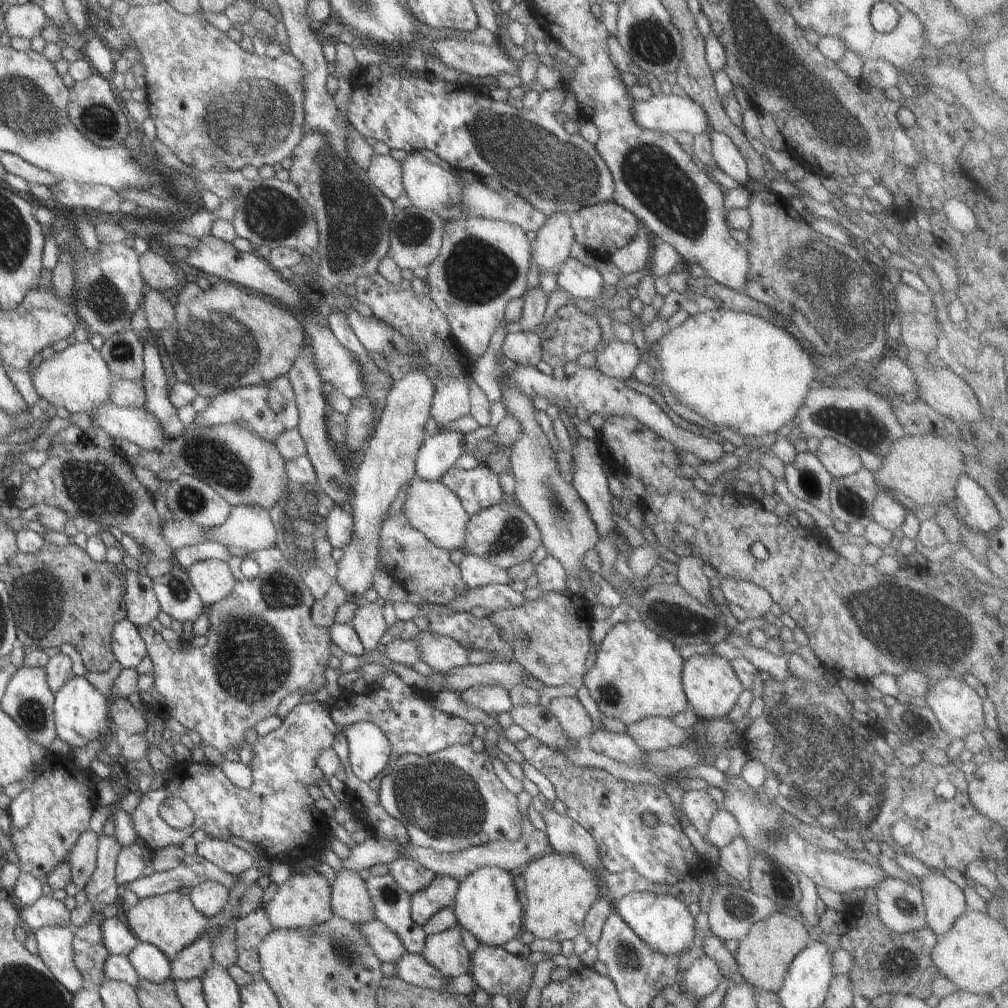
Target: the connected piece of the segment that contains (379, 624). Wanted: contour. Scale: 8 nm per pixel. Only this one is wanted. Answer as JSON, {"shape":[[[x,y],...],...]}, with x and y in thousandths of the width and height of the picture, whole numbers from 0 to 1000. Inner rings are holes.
{"shape":[[[361,597],[355,601],[344,620],[352,627],[362,649],[370,648],[374,638],[385,632],[379,603],[374,599]]]}

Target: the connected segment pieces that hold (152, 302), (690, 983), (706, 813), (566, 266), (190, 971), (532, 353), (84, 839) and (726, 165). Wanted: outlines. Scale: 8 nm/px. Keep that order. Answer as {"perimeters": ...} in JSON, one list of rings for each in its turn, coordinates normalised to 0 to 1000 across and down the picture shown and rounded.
{"perimeters":[[[[145,287],[140,298],[140,308],[144,313],[146,330],[162,328],[174,317],[173,305],[160,289]]],[[[695,946],[689,950],[684,959],[677,965],[673,981],[688,986],[692,992],[703,988],[717,970],[716,965],[711,960],[711,956]]],[[[684,783],[678,786],[674,794],[674,802],[695,830],[701,823],[703,813],[712,806],[709,795],[700,784]]],[[[568,256],[557,262],[552,275],[555,287],[564,295],[586,299],[597,291],[599,281],[594,270]]],[[[205,922],[193,935],[182,940],[174,950],[168,954],[168,968],[170,972],[186,972],[199,968],[203,960],[211,955],[209,952],[209,935],[205,931]]],[[[534,329],[503,330],[496,351],[503,359],[531,364],[538,357]]],[[[87,821],[74,833],[64,852],[69,862],[69,875],[78,884],[92,866],[94,843],[96,843],[96,827]]],[[[707,130],[702,135],[705,147],[705,157],[709,159],[711,168],[723,175],[728,180],[739,182],[741,165],[737,155],[729,148],[725,139],[717,131]]]]}

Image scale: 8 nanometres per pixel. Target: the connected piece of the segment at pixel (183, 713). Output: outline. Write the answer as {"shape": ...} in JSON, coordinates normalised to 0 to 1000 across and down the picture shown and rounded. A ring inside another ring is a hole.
{"shape":[[[274,542],[246,547],[241,552],[229,552],[224,557],[231,571],[231,585],[219,595],[202,603],[207,614],[205,637],[193,643],[186,635],[179,636],[179,642],[170,644],[161,635],[154,618],[135,623],[142,637],[145,650],[152,658],[152,679],[144,688],[135,687],[138,696],[147,695],[166,706],[179,721],[192,724],[201,740],[209,740],[219,746],[234,745],[241,736],[246,722],[253,722],[261,712],[274,709],[279,694],[294,685],[313,688],[323,679],[321,665],[327,653],[326,629],[324,623],[316,623],[309,617],[308,604],[311,600],[309,589],[297,573],[295,563],[287,562],[283,552]],[[249,555],[257,563],[251,573],[243,573],[238,567],[238,560]]]}

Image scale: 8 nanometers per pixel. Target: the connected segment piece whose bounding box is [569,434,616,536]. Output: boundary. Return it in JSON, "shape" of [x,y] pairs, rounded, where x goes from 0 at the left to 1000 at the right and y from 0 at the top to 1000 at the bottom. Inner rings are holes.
{"shape":[[[577,433],[570,434],[567,437],[566,443],[566,458],[568,458],[568,467],[566,472],[566,480],[572,491],[578,499],[582,508],[584,508],[584,514],[588,516],[590,520],[590,526],[592,526],[593,532],[602,532],[602,528],[606,528],[610,524],[610,516],[608,516],[608,508],[606,504],[606,490],[602,484],[601,472],[596,464],[596,456],[594,453],[594,444],[591,438],[582,437]]]}

